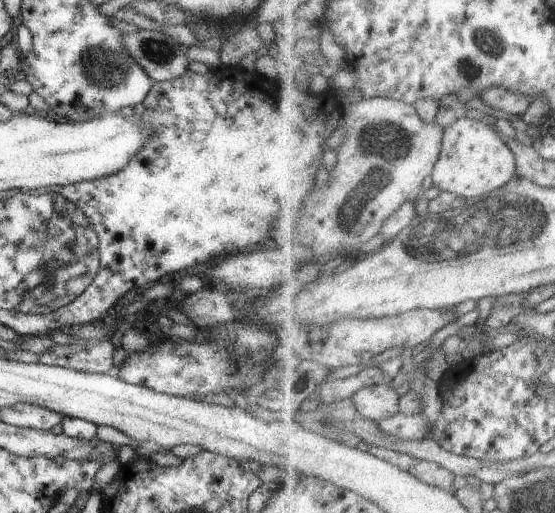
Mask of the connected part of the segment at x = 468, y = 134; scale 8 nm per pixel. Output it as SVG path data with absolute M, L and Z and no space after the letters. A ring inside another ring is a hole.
M462 118L445 129L445 146L432 176L434 185L442 192L456 193L468 199L490 197L518 175L518 156L492 124Z

